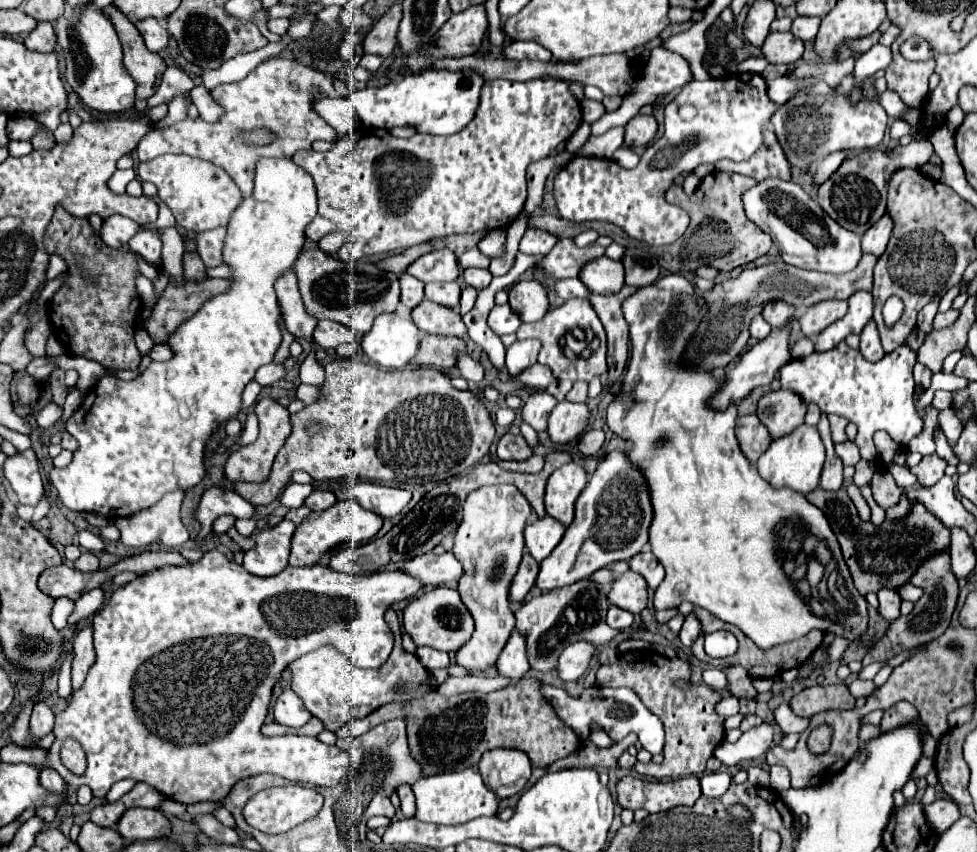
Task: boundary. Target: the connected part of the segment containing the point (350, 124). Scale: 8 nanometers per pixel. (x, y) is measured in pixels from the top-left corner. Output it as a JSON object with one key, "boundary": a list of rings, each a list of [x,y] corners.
{"boundary":[[[324,97],[324,99],[318,99],[318,103],[312,107],[326,123],[330,123],[338,131],[340,137],[350,135],[358,125],[356,109],[350,105],[348,99]]]}

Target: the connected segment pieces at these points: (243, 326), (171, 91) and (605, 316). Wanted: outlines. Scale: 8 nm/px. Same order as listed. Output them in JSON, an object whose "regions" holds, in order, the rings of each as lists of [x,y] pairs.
{"regions":[[[[266,157],[256,163],[254,193],[234,211],[224,245],[224,263],[234,267],[232,289],[212,297],[188,323],[182,323],[168,337],[166,343],[174,353],[172,359],[164,363],[152,361],[138,379],[122,381],[114,375],[102,377],[96,389],[92,387],[86,393],[84,403],[68,419],[68,431],[78,441],[78,449],[68,467],[54,467],[50,471],[50,483],[68,509],[104,517],[126,517],[156,505],[170,491],[188,491],[204,479],[204,451],[208,441],[220,425],[240,413],[244,387],[254,379],[258,367],[274,359],[282,343],[278,329],[280,305],[274,293],[274,281],[302,253],[306,241],[304,229],[316,217],[316,207],[318,199],[312,175],[296,167],[292,159]]],[[[168,67],[162,75],[162,81],[158,85],[158,91],[147,99],[147,107],[154,107],[160,103],[168,103],[176,93],[190,91],[194,87],[192,79],[180,69],[180,67]]],[[[624,285],[614,295],[590,295],[590,303],[598,313],[608,333],[608,385],[618,381],[626,369],[628,359],[628,323],[622,313],[622,303],[636,291],[636,287]]]]}

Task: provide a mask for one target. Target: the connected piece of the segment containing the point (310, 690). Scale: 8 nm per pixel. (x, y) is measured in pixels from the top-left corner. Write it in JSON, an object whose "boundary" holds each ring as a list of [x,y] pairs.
{"boundary":[[[392,607],[388,611],[392,611],[394,649],[382,667],[358,669],[346,659],[346,655],[340,655],[340,651],[336,651],[330,645],[316,649],[308,655],[302,655],[288,665],[288,669],[292,673],[292,691],[304,701],[306,709],[324,723],[324,727],[328,731],[338,731],[348,721],[362,719],[364,715],[376,711],[376,707],[390,703],[390,701],[398,701],[398,697],[394,697],[394,693],[392,693],[396,683],[410,683],[414,687],[418,687],[420,693],[410,693],[408,699],[424,695],[422,683],[426,681],[426,669],[420,665],[416,655],[410,655],[402,649],[402,643],[400,643],[402,633],[400,633],[400,623],[398,623],[396,611]]]}

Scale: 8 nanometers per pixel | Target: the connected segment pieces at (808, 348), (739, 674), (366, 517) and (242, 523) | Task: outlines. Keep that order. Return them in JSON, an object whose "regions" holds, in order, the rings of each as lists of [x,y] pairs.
{"regions":[[[[800,339],[798,343],[794,343],[792,347],[792,357],[804,357],[804,355],[810,355],[814,353],[814,343],[810,339]]],[[[726,667],[724,675],[728,677],[728,693],[738,699],[754,699],[756,689],[752,685],[752,679],[744,667]]],[[[354,499],[352,501],[338,501],[330,509],[322,513],[310,513],[298,527],[292,537],[292,553],[290,565],[294,567],[310,567],[320,561],[322,555],[344,541],[368,541],[372,539],[378,529],[382,527],[382,519],[372,515],[372,511],[364,511]]],[[[237,519],[235,528],[244,537],[249,537],[256,529],[256,521],[252,519]]]]}

